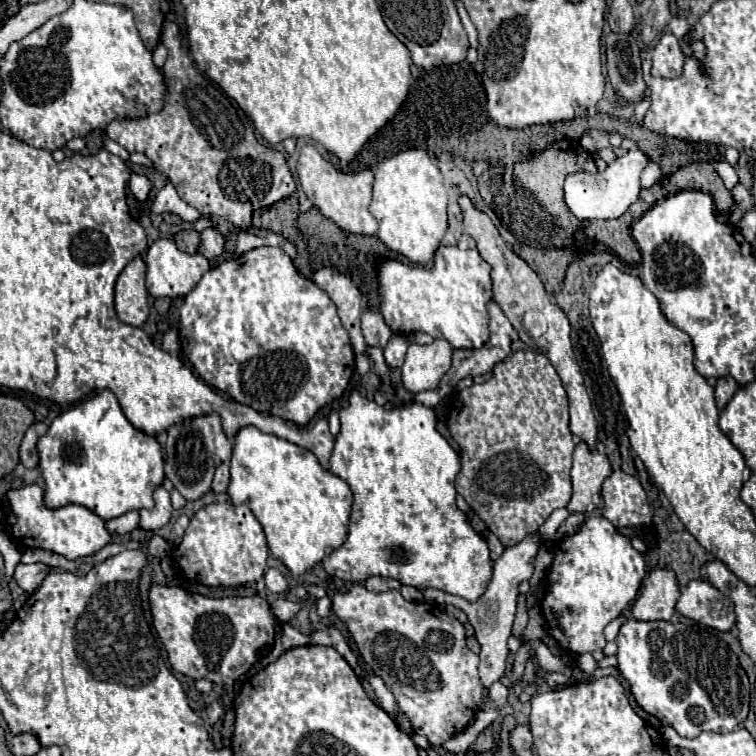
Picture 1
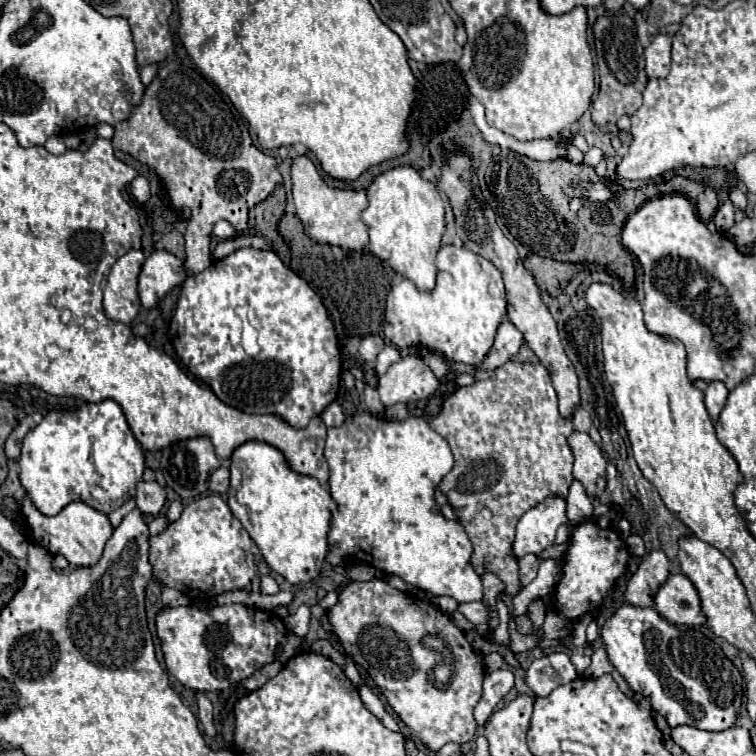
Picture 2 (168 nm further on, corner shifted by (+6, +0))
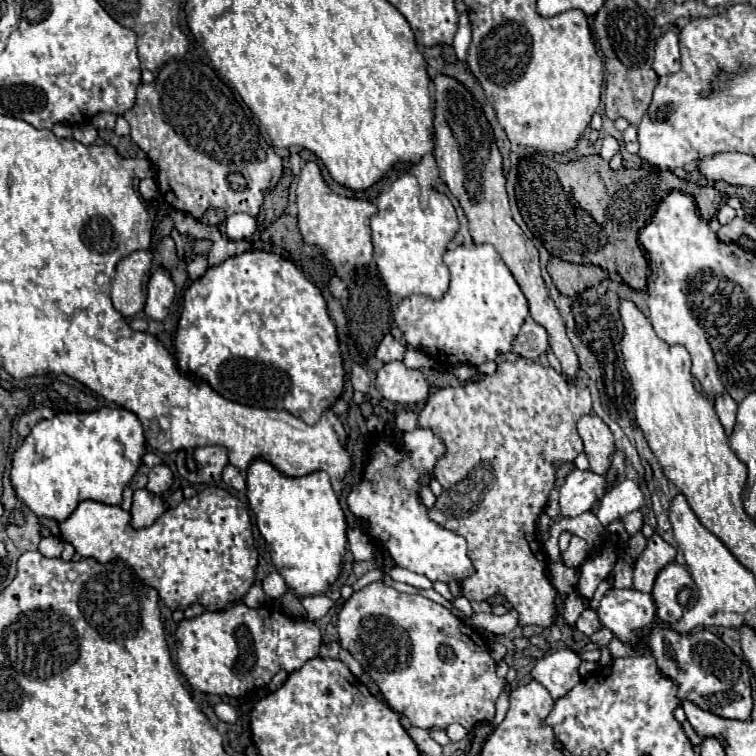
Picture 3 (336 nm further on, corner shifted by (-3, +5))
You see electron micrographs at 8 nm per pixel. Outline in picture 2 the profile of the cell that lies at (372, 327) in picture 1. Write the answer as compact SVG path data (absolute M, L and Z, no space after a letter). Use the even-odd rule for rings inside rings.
M367 335L361 339L359 343L359 355L365 359L365 361L375 361L377 353L385 347L383 339L379 335Z

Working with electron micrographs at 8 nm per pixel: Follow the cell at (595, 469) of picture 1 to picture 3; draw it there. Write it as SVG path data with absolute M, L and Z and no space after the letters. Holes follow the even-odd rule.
M584 414L578 420L578 434L584 442L584 452L590 460L590 470L604 474L614 456L614 436L604 420L596 414Z

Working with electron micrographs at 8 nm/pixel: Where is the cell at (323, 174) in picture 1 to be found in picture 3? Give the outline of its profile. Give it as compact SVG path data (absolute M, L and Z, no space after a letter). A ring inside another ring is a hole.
M306 162L296 188L298 204L298 228L306 244L320 246L324 258L332 264L334 276L328 282L328 288L334 298L348 300L348 286L358 268L364 268L372 262L372 242L370 242L370 218L376 214L376 206L368 200L344 198L334 194L322 180L320 168L316 162Z

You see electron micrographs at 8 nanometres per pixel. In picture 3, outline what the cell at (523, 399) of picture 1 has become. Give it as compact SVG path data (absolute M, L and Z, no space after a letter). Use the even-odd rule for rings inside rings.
M518 358L514 362L502 362L498 364L498 370L496 374L492 376L484 376L484 378L478 378L478 380L472 380L472 382L466 382L462 386L446 386L442 390L436 390L424 404L424 408L420 410L418 414L418 428L428 428L432 432L436 432L436 436L440 436L442 444L444 444L444 456L440 460L436 460L434 464L434 478L442 484L442 494L436 498L436 504L428 510L428 516L432 522L448 528L450 532L456 532L458 536L464 536L466 538L466 544L468 544L468 558L472 560L472 566L474 566L474 572L472 576L464 578L462 580L462 592L464 596L472 602L472 600L488 600L490 596L504 596L512 608L518 612L518 626L528 626L528 624L534 624L534 626L542 626L542 628L550 628L554 624L554 618L556 618L556 604L554 604L554 598L556 598L556 590L552 586L552 582L548 580L546 576L546 554L542 552L542 544L538 542L536 538L536 520L540 516L540 512L544 510L546 502L548 502L548 494L554 486L554 478L556 478L556 464L560 462L566 462L566 460L574 460L582 450L582 440L576 432L576 422L582 414L590 412L592 410L592 398L590 398L590 390L588 388L580 388L576 382L568 382L564 374L556 372L552 366L548 364L536 364L536 362L530 362L530 360L524 360L524 358Z

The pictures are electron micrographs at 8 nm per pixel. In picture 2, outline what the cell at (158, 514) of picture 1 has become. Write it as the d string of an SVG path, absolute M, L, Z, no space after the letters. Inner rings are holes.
M139 481L137 485L137 509L143 513L143 515L159 515L161 509L165 507L165 489L159 487L157 481Z

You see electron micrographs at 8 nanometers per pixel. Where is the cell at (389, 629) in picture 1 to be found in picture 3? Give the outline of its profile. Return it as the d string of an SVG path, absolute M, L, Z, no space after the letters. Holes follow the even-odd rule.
M378 580L352 594L338 614L336 628L340 646L348 650L362 664L364 672L380 686L388 706L406 716L412 726L448 728L458 722L466 730L472 730L478 722L492 722L496 700L506 680L496 676L496 662L490 656L488 642L442 604L420 594L402 594Z

